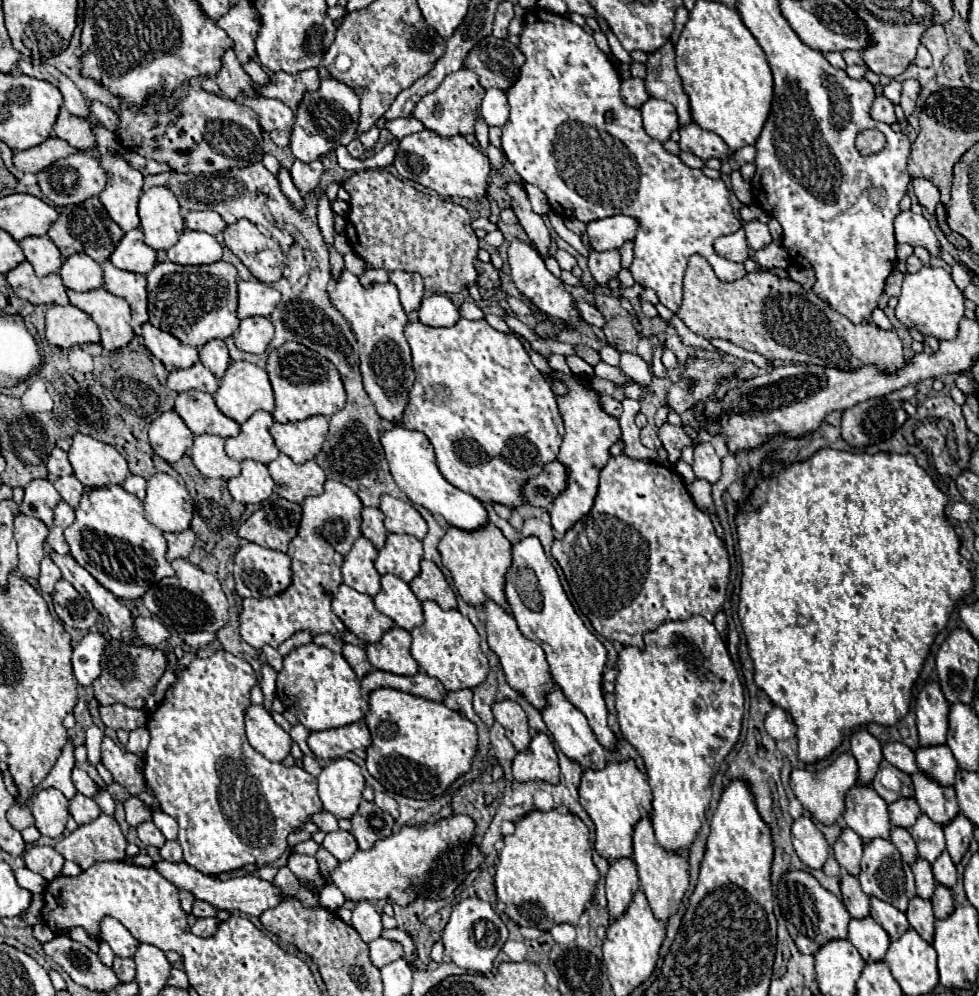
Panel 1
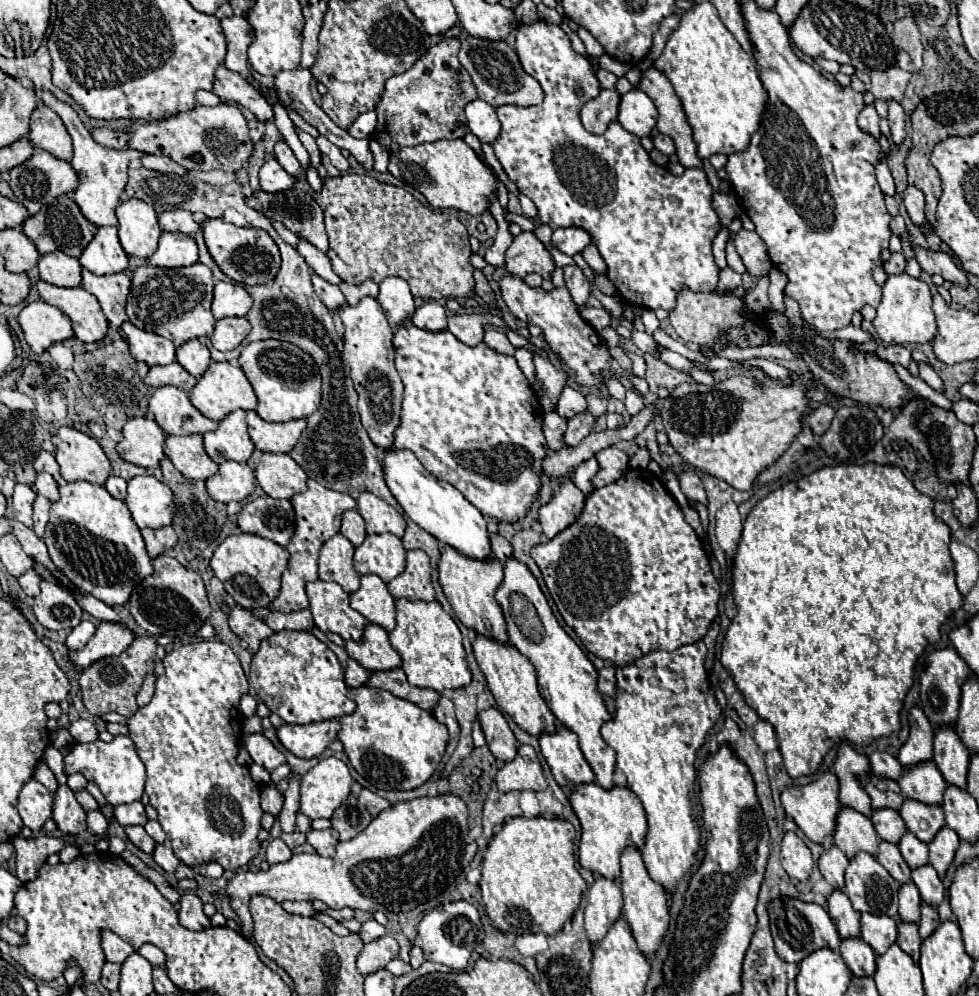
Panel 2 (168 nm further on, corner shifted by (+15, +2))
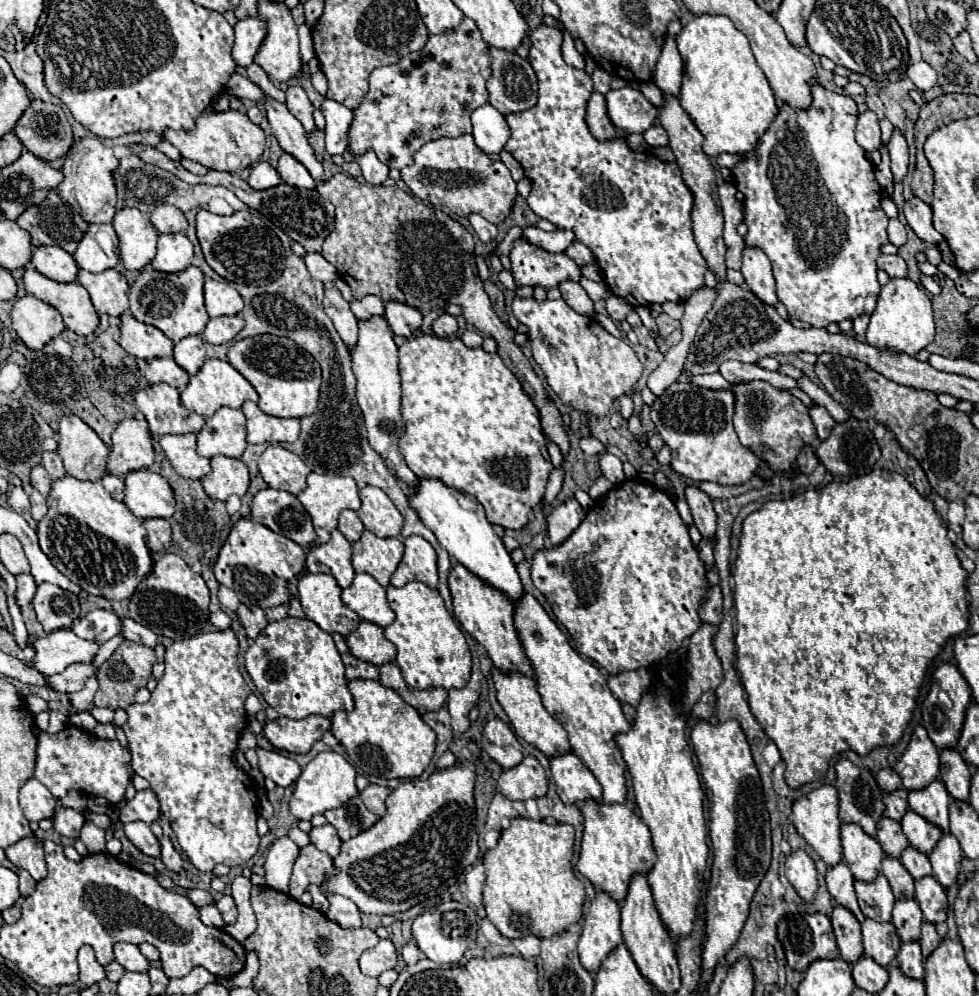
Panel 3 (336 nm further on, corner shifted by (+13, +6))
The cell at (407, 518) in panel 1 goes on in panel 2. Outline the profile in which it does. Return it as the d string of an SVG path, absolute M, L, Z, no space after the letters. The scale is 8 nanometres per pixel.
M363 492L357 500L359 504L359 514L365 520L365 528L367 534L395 534L395 536L403 536L405 532L405 518L393 508L389 506L385 500L377 498L371 492Z

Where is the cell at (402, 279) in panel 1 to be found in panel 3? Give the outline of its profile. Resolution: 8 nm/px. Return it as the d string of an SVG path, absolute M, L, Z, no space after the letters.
M395 300L385 302L385 318L387 318L391 330L397 336L405 336L405 338L419 332L421 324L423 324L423 316L417 308L409 306L405 302L395 302Z

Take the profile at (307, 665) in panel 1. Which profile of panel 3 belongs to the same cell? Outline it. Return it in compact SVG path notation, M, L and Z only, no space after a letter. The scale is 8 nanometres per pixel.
M283 618L279 622L271 622L253 642L253 646L245 654L245 668L255 684L255 688L261 692L265 702L275 708L281 716L301 720L311 714L319 716L333 716L337 710L351 712L353 710L353 696L347 688L345 678L345 666L341 662L341 656L335 648L335 642L331 634L323 632L315 622L301 620L301 618Z

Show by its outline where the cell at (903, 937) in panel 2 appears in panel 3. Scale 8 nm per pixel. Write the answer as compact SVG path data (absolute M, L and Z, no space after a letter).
M915 940L901 944L901 950L897 954L897 964L903 968L903 972L907 972L907 976L923 980L923 954L921 946Z

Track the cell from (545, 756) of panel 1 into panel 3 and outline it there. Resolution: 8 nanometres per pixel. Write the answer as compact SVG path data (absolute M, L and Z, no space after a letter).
M525 756L499 778L499 790L509 800L541 798L547 794L547 774L535 756Z

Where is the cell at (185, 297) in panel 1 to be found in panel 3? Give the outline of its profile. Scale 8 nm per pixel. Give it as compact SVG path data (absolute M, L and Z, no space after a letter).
M189 266L179 274L163 274L153 268L143 268L129 290L129 312L135 320L159 328L173 342L191 334L201 334L209 322L203 300L203 272L197 266Z

